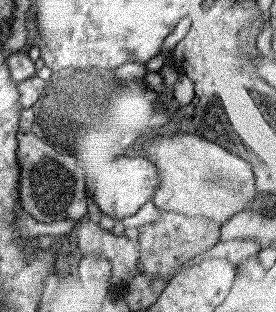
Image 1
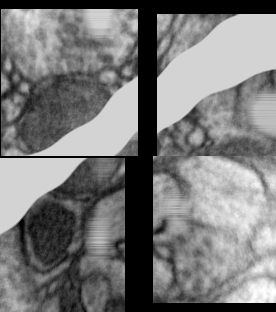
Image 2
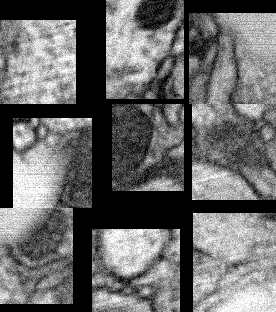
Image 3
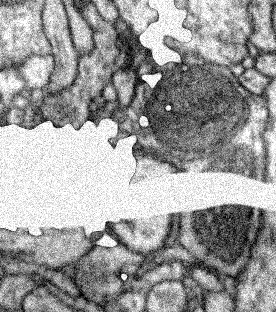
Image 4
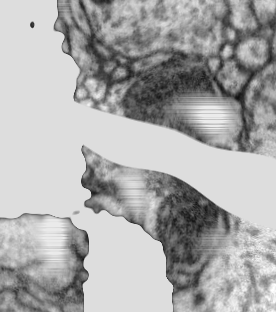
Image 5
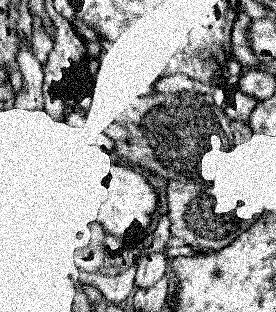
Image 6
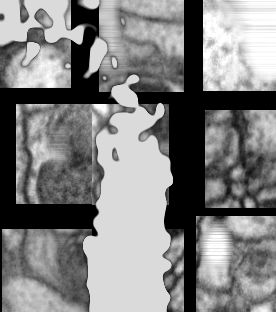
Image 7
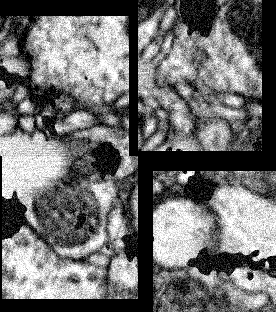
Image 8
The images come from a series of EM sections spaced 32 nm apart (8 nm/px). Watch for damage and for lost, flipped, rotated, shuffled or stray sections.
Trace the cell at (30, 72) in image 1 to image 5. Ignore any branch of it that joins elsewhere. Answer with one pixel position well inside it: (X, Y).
(251, 51)

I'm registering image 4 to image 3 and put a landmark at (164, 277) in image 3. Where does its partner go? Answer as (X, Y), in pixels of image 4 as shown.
(114, 258)

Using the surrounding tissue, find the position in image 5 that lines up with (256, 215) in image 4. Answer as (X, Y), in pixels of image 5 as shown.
(220, 229)

